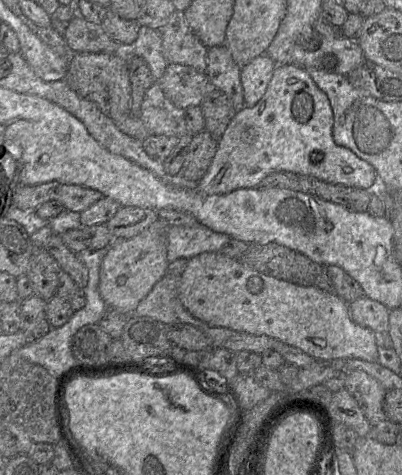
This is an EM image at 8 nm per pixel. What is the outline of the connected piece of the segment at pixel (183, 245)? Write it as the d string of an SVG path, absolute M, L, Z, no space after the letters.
M197 223L197 226L169 226L166 232L168 262L191 259L206 252L220 252L231 238Z

